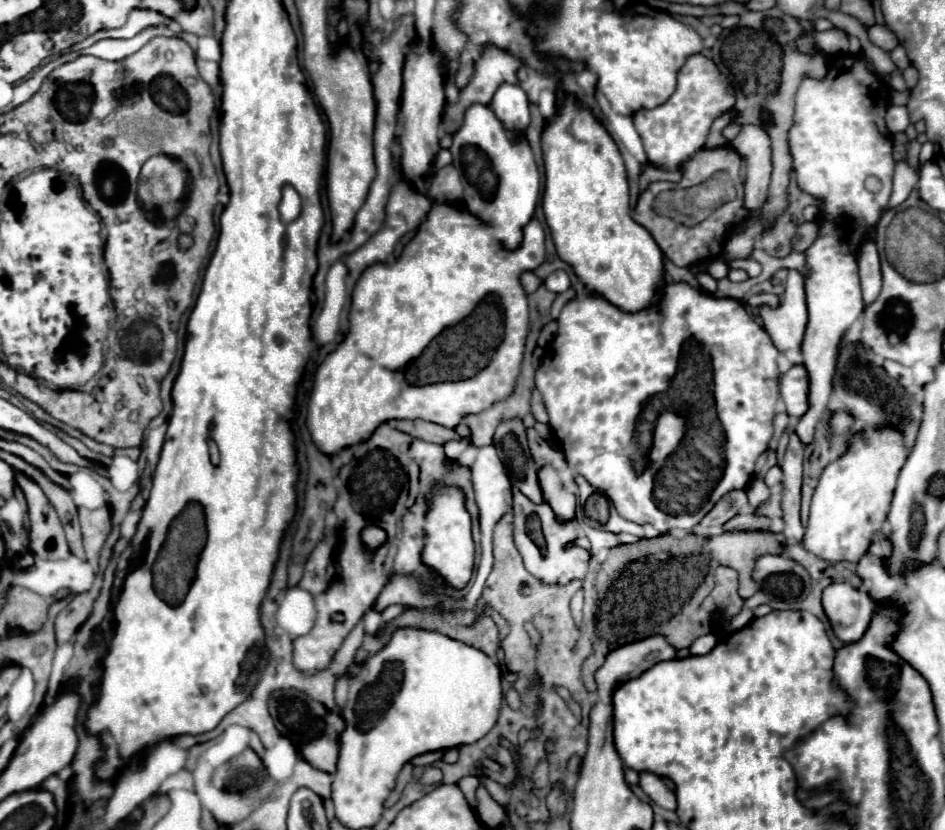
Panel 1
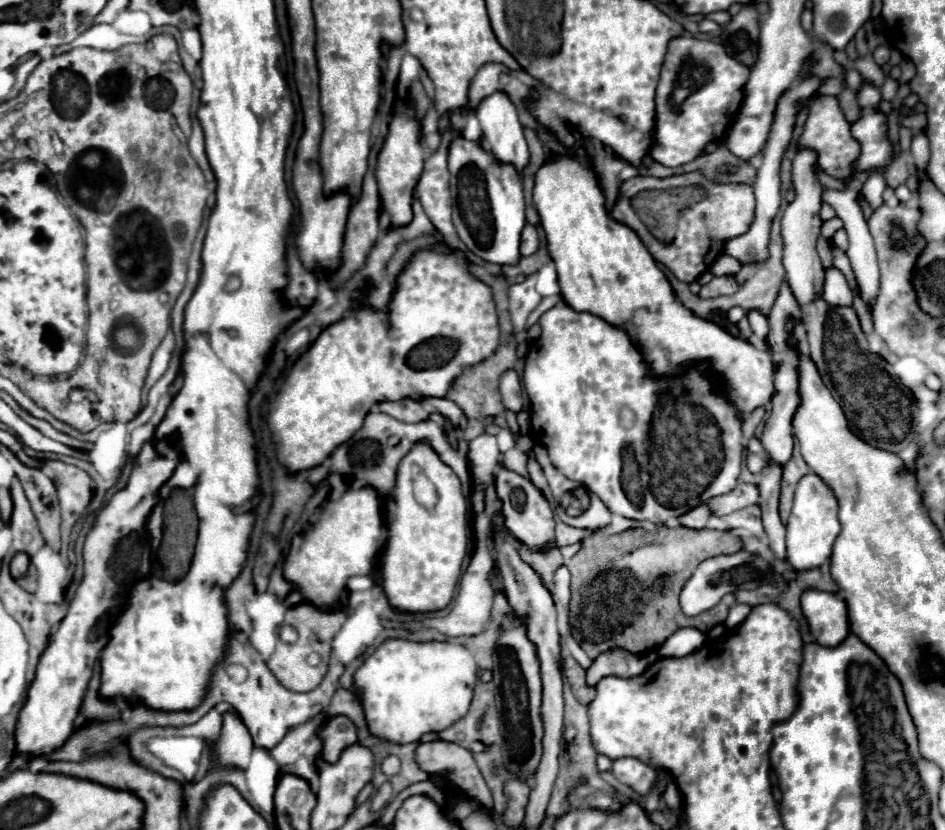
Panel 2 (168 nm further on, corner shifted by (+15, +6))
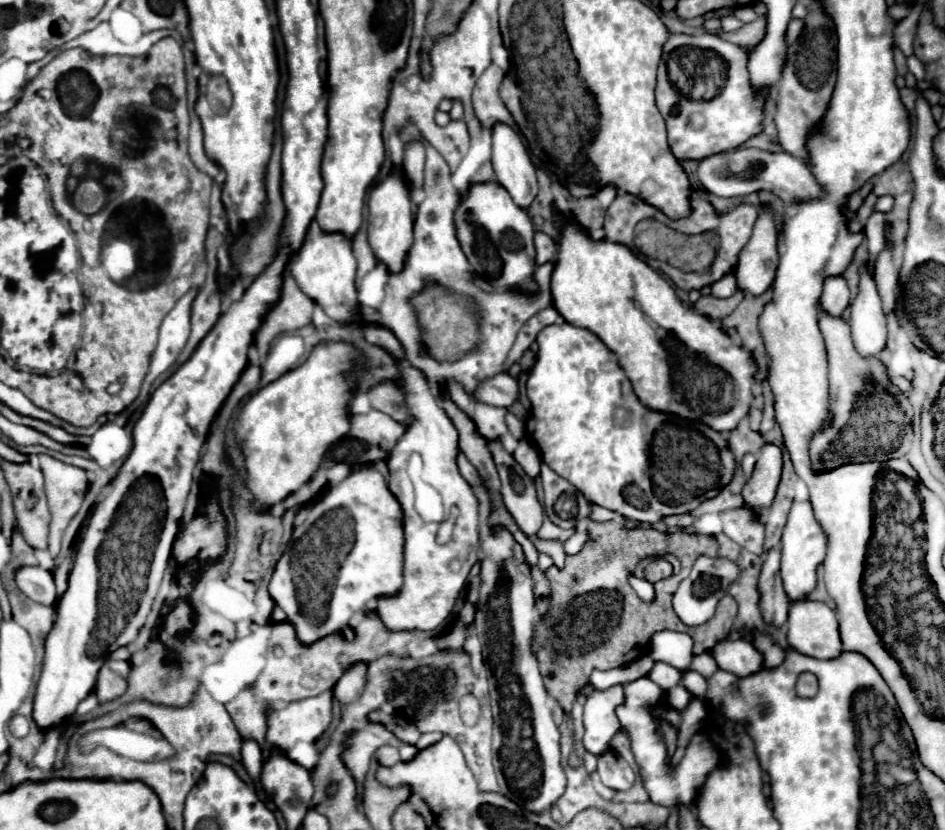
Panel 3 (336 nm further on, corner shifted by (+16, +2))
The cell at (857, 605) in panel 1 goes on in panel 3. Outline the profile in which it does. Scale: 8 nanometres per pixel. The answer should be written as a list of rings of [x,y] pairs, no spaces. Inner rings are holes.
[[[798,600],[788,614],[788,642],[798,652],[830,660],[840,656],[842,642],[838,634],[836,612],[824,602]]]

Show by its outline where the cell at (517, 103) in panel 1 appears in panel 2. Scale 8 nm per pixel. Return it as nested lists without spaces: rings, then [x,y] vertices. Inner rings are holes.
[[[495,92],[495,94],[487,96],[479,104],[477,118],[481,122],[485,144],[491,150],[491,154],[495,156],[495,160],[499,160],[503,164],[513,164],[515,170],[521,174],[523,168],[529,164],[529,150],[527,142],[525,142],[525,136],[523,136],[523,126],[519,122],[517,110],[515,110],[513,102],[503,92]]]

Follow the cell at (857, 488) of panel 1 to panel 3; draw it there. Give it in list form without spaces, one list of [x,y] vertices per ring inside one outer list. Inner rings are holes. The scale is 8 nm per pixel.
[[[810,500],[794,502],[790,516],[788,516],[788,524],[782,534],[782,568],[780,568],[780,574],[784,580],[784,590],[790,600],[796,600],[798,596],[806,596],[808,592],[814,590],[816,568],[824,562],[826,548],[828,548],[828,536],[826,536],[824,528],[820,526],[820,522],[816,520]]]

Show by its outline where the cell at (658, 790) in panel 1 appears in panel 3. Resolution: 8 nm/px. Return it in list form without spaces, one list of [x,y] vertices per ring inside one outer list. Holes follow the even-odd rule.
[[[606,752],[598,758],[598,774],[602,782],[614,790],[630,790],[636,784],[636,772],[616,752]]]

